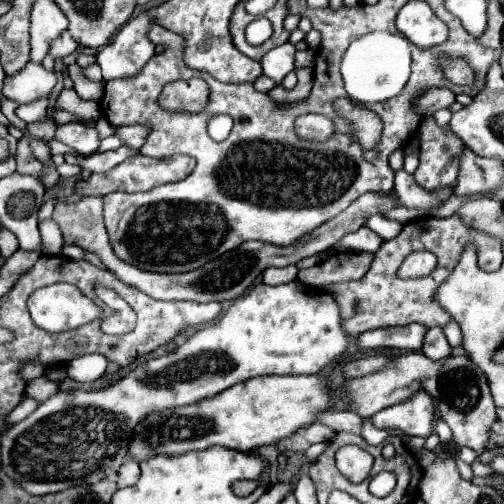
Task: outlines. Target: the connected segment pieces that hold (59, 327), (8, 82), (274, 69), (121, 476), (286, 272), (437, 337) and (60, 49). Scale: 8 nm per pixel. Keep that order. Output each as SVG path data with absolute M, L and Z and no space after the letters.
M52 284L28 298L28 310L36 326L48 332L74 330L96 320L102 310L72 284Z
M30 60L16 76L4 80L2 94L10 100L16 100L18 104L26 104L40 96L50 94L56 82L58 78L54 70L46 70L42 64Z
M282 44L282 46L276 46L272 48L264 58L262 58L262 70L264 70L264 76L272 78L278 84L282 84L282 78L294 70L294 52L296 48L292 44Z
M130 460L130 462L122 464L120 470L118 470L118 488L134 486L138 478L140 478L140 466Z
M286 266L286 268L266 268L264 270L264 284L276 286L276 284L288 284L292 280L296 280L298 276L298 268L296 266Z
M428 328L424 334L424 346L422 352L430 358L430 360L440 360L450 356L450 344L446 342L442 328Z
M62 32L52 44L50 44L50 56L52 58L66 58L68 54L72 54L78 48L76 40L72 40L70 32Z

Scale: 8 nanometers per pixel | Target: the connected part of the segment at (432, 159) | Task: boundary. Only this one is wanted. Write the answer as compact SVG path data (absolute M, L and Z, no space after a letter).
M426 116L420 124L418 142L420 166L414 172L416 184L428 191L452 188L458 174L456 154L460 154L464 144L448 132L448 126L436 126L432 116Z

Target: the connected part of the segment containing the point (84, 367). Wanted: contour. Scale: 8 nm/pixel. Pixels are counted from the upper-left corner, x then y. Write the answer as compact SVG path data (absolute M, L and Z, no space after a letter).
M86 354L66 366L66 374L74 382L94 382L106 372L106 358L102 354Z

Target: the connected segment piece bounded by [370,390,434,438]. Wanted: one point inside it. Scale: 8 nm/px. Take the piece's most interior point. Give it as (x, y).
(413, 416)

